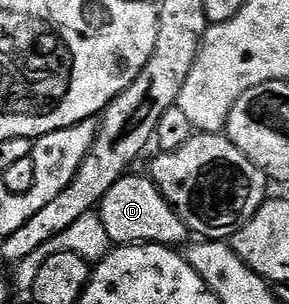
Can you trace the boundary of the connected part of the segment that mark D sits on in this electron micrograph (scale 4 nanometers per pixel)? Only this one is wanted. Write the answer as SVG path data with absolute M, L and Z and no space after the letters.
M128 173L122 175L105 193L105 197L99 202L97 208L99 219L105 225L105 233L109 233L112 244L115 245L139 245L145 243L161 243L164 245L186 244L189 232L181 217L165 201L165 197L155 188L155 182L146 174L135 175Z

